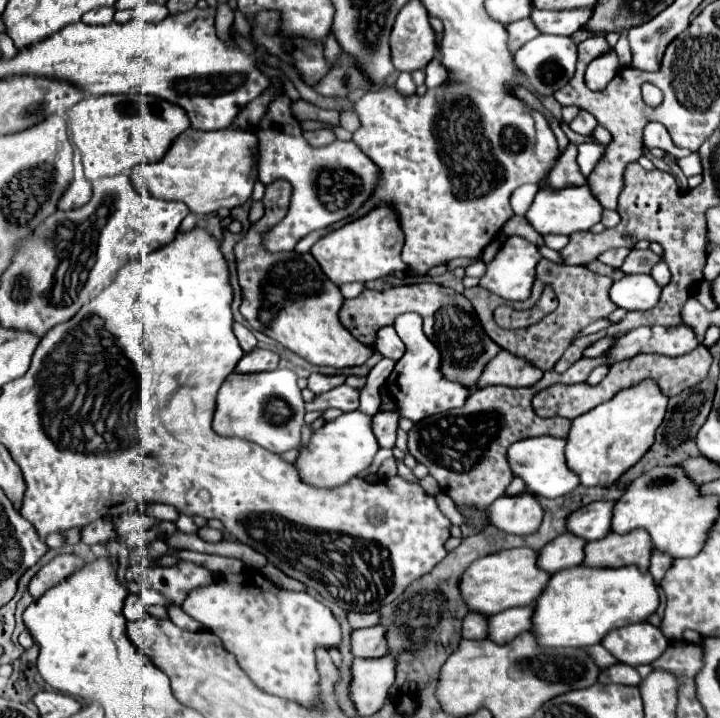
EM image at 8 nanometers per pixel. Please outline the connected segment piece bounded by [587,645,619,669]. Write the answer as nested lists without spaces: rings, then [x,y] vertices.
[[[593,645],[593,647],[587,647],[587,653],[589,653],[589,657],[599,665],[599,667],[609,667],[609,665],[617,665],[619,661],[613,657],[613,655],[609,655],[607,653],[607,649],[605,647],[601,647],[601,645]]]

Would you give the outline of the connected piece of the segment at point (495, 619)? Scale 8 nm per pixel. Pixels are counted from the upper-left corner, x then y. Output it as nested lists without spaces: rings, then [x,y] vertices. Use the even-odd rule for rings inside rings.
[[[533,605],[511,607],[489,617],[489,639],[495,643],[509,643],[523,631],[531,631]]]

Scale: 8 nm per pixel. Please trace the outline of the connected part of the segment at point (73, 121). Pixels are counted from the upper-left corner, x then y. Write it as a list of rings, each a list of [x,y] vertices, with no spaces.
[[[151,95],[87,97],[65,113],[75,147],[81,151],[89,181],[125,173],[135,165],[159,161],[173,139],[191,127],[187,113],[165,99]]]

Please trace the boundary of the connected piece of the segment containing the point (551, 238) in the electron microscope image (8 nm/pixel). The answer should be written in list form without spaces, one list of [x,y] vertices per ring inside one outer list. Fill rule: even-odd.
[[[545,235],[543,241],[549,249],[555,249],[555,251],[561,251],[569,243],[569,239],[565,235]]]

